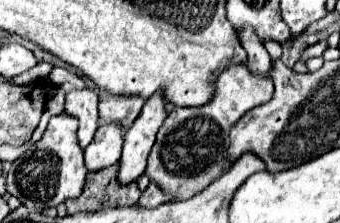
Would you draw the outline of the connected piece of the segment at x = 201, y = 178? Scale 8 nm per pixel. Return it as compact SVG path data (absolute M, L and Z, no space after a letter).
M242 64L226 68L216 82L214 98L200 108L174 108L168 118L164 120L162 128L158 130L156 142L152 146L152 152L148 156L148 168L146 174L150 180L154 180L164 192L170 192L174 200L184 200L186 196L194 196L196 188L206 188L212 180L216 180L220 174L224 174L230 166L226 166L226 152L228 152L228 134L230 128L236 124L238 118L242 118L248 110L266 104L274 94L274 82L270 76L254 76L250 70L246 70Z

